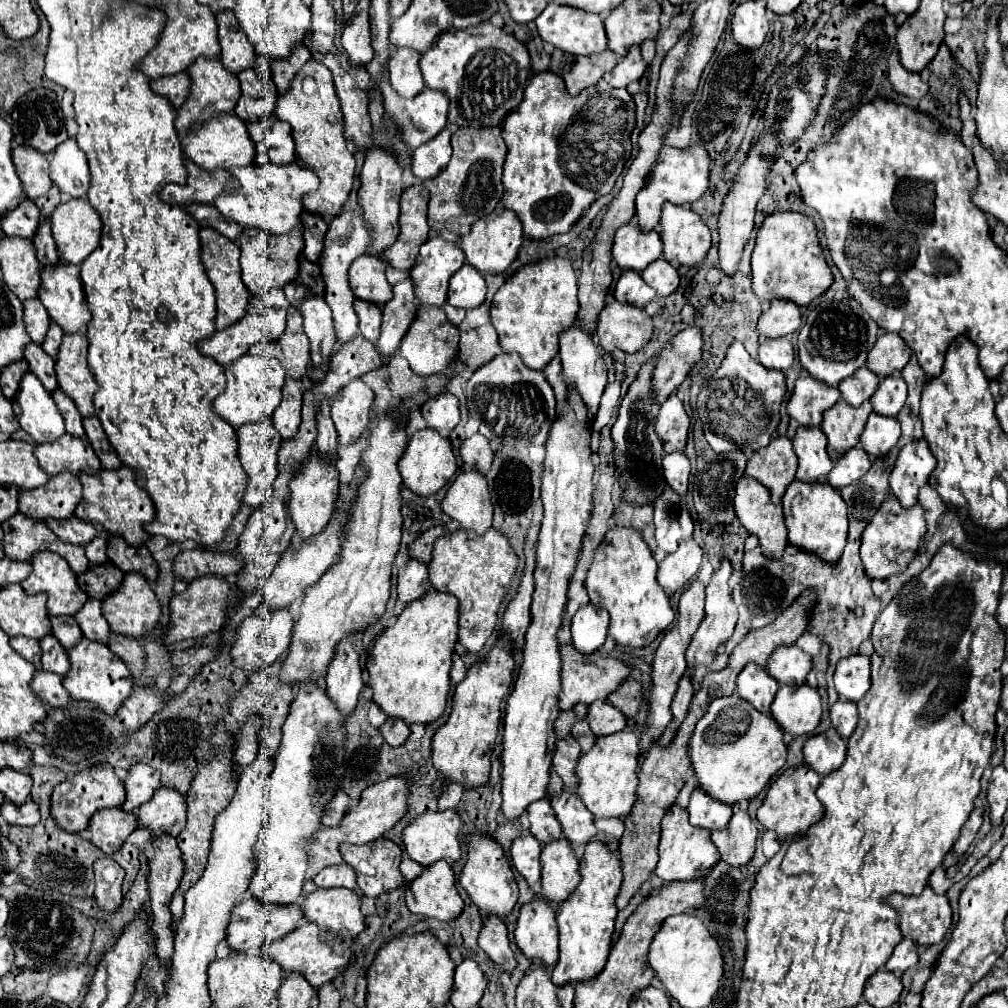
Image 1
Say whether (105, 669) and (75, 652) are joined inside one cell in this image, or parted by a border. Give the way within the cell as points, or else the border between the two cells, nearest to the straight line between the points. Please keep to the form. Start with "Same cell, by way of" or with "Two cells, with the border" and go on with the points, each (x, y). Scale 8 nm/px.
Same cell, by way of (103, 666)

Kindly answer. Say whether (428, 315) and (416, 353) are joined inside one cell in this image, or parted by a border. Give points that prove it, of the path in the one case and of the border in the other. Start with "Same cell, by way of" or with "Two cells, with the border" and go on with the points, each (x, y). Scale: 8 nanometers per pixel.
Same cell, by way of (422, 334)

